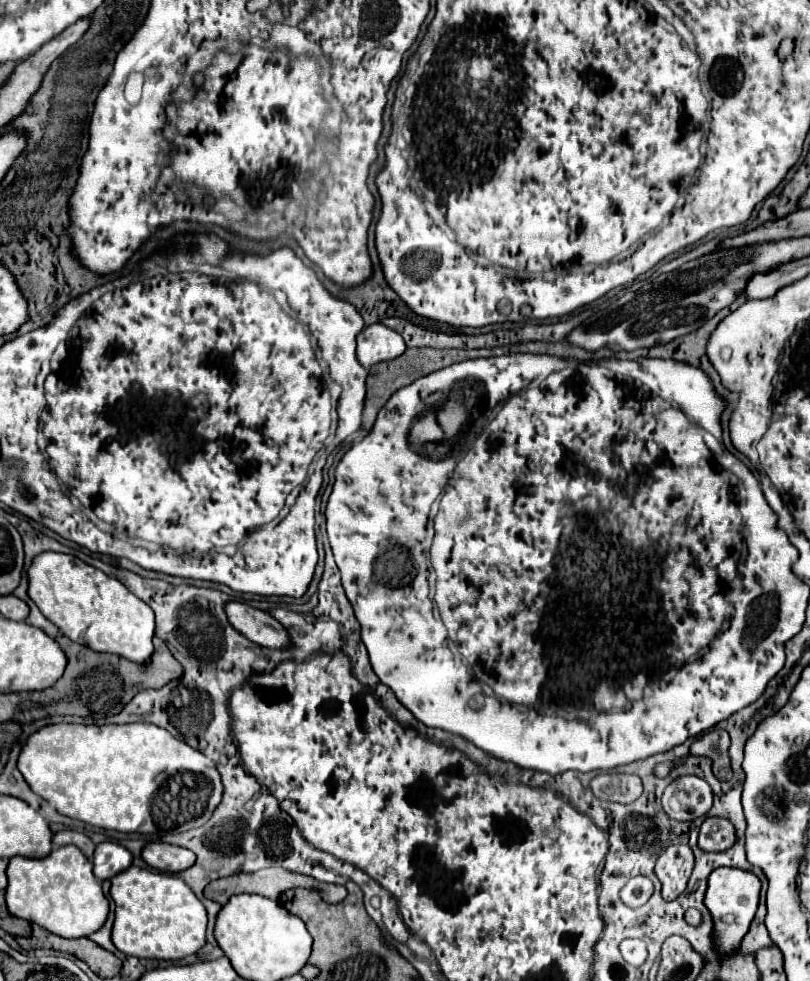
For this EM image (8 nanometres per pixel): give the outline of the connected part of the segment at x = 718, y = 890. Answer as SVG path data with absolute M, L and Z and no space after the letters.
M717 867L709 875L709 889L705 893L705 905L711 911L715 921L715 943L719 953L733 953L739 949L743 935L749 931L749 925L755 917L759 903L761 881L755 873L743 871L737 867Z

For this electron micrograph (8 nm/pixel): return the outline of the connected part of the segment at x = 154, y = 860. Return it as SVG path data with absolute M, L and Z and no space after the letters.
M149 843L143 849L143 859L153 869L159 869L163 873L177 873L189 869L195 863L195 853L167 843Z

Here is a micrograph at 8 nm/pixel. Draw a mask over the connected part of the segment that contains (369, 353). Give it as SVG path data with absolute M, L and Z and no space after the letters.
M383 323L365 327L357 337L357 357L365 369L369 369L371 365L381 363L381 361L395 359L405 349L407 349L407 345L405 345L403 337L397 331L385 327Z

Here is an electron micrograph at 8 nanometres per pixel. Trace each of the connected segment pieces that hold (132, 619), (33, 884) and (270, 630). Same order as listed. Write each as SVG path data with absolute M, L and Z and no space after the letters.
M41 553L41 555L37 555L33 559L31 567L29 567L29 597L35 601L35 605L41 609L41 613L45 617L49 617L49 621L53 621L59 627L59 631L65 637L69 637L71 641L75 641L75 643L83 643L85 647L89 647L93 651L99 651L99 653L115 653L115 655L121 655L121 657L125 657L125 659L129 659L133 663L147 663L151 659L151 655L153 655L153 635L155 635L155 613L153 613L153 609L147 603L143 603L139 597L135 597L119 579L105 575L103 571L99 571L99 569L83 563L81 559L77 559L73 555L65 555L65 553Z
M75 845L53 849L45 859L13 857L9 859L7 877L9 887L5 899L9 913L37 923L59 937L89 937L107 921L109 901L101 891L99 879L93 875L93 863Z
M227 603L227 617L239 633L265 649L289 649L291 639L287 629L265 611L245 603Z

